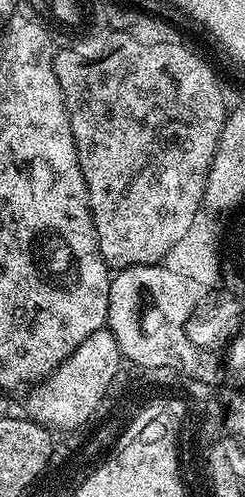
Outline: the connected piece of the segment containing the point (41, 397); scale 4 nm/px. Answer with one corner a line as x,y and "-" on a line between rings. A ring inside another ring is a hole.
108,329
90,330
83,345
67,355
29,394
33,415
37,416
37,420
45,419
44,423
57,423
60,427
72,427
73,424
81,423
81,420
86,420
91,413
95,413
98,402
109,394
112,379
122,370
121,363
123,364
123,356
113,334

